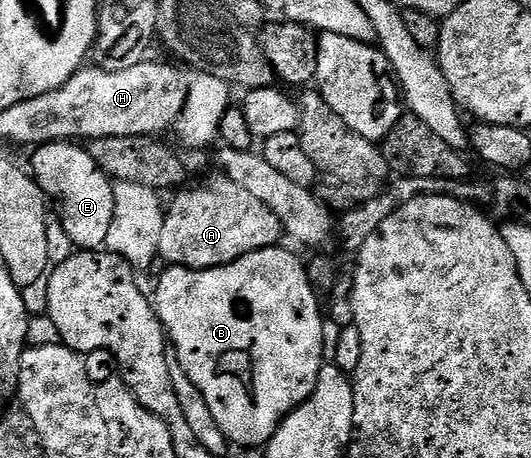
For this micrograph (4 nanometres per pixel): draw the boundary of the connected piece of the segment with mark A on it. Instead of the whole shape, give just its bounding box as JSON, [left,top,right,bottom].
[159,174,285,271]

